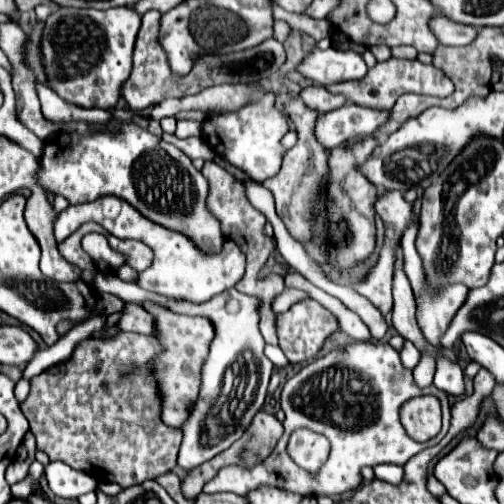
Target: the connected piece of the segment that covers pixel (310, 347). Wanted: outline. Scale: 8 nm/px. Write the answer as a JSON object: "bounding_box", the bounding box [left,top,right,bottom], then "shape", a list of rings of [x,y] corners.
{"bounding_box":[275,300,339,364],"shape":[[[301,300],[293,304],[287,312],[275,316],[275,328],[279,336],[279,346],[289,358],[289,362],[297,364],[303,360],[311,360],[317,356],[317,352],[323,348],[323,342],[339,330],[339,320],[333,316],[325,306],[321,306],[315,300]]]}

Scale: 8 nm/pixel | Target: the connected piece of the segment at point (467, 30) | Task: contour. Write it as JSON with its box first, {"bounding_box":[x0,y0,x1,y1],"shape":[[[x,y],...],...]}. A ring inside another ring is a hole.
{"bounding_box":[431,16,477,46],"shape":[[[445,16],[433,18],[431,20],[431,30],[435,30],[435,36],[445,46],[467,46],[477,38],[477,28],[453,22]]]}

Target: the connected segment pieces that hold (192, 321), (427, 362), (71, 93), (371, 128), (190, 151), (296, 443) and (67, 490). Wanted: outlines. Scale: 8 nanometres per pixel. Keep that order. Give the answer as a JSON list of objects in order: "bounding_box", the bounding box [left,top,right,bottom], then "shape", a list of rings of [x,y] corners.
[{"bounding_box":[143,302,215,428],"shape":[[[143,302],[143,308],[155,316],[157,330],[159,330],[157,340],[165,346],[165,354],[161,354],[161,358],[157,358],[157,362],[153,364],[155,378],[163,390],[163,422],[171,428],[181,428],[189,418],[193,404],[199,398],[201,368],[209,354],[209,344],[215,336],[213,324],[201,316],[173,314],[153,302]]]},{"bounding_box":[413,358,435,388],"shape":[[[421,358],[421,362],[413,370],[415,384],[419,388],[427,388],[433,384],[433,374],[435,374],[435,362],[431,358]]]},{"bounding_box":[43,8,141,108],"shape":[[[131,8],[55,10],[43,30],[45,68],[53,90],[67,102],[85,108],[113,108],[131,70],[131,54],[141,16]]]},{"bounding_box":[317,104,389,150],"shape":[[[345,104],[343,108],[331,110],[317,120],[317,140],[333,150],[345,140],[357,136],[371,136],[389,122],[389,110],[373,110],[359,104]]]},{"bounding_box":[163,134,213,160],"shape":[[[163,134],[163,138],[171,144],[177,144],[179,150],[183,150],[191,160],[195,158],[201,158],[201,160],[213,160],[213,150],[209,150],[209,146],[205,146],[201,142],[201,138],[185,138],[185,140],[179,140],[175,134]]]},{"bounding_box":[287,430,329,474],"shape":[[[295,430],[289,438],[287,451],[293,461],[303,461],[305,470],[317,474],[329,458],[329,442],[325,436],[311,430]]]},{"bounding_box":[45,462,97,498],"shape":[[[49,462],[49,466],[45,466],[45,476],[57,498],[77,498],[97,488],[97,480],[91,474],[77,472],[63,462]]]}]

